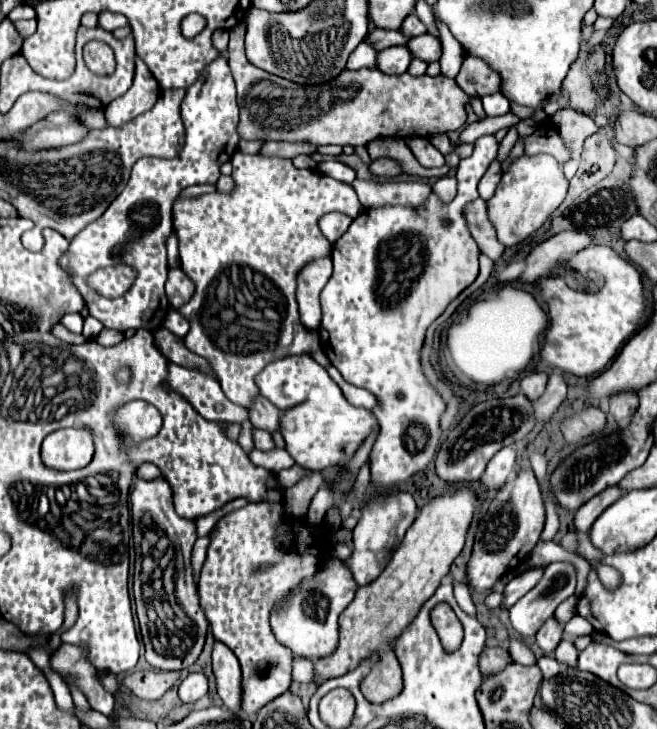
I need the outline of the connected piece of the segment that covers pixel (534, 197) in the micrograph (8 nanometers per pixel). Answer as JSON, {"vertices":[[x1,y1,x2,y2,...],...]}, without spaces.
{"vertices":[[519,156,507,172,503,172,495,194,487,200,487,216,497,230,497,238,505,246,515,246,531,232,543,226,551,212,565,200,569,180,563,174,561,164,551,156]]}

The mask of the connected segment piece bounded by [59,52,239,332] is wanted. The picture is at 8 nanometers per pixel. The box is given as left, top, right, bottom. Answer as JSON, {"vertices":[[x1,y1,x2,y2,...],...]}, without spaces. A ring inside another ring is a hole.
{"vertices":[[221,52,221,56,217,56,205,70,207,76,203,72,203,76,191,88,187,88,181,104,181,116,187,130,181,154,175,160,139,160,133,166,131,180,125,190,95,222,87,224,71,240,69,248,59,258,59,266,69,274,73,286,83,296,89,314,97,318,105,328,113,328,119,332,125,332,129,328,145,328,155,332,163,324,169,310,163,288,169,270,165,240,173,230,173,202,187,186,215,184,221,176,221,164,227,162,237,150,239,134,235,132,235,128,239,122,239,106,235,102,235,82,227,66,227,56],[113,264,129,264,137,270,135,284,123,298,117,300,109,300,91,292,85,282,85,278,97,268,107,268]]}

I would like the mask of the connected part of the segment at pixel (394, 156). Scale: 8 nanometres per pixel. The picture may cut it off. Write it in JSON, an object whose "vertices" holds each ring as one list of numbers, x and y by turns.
{"vertices":[[377,138,377,140,373,140,373,142,367,144,367,150,369,150,371,160,389,158,389,160,395,160,395,162,403,164,403,168,401,168,403,174,413,174,413,176,427,178,441,178,449,172,449,166,447,165,440,168,423,168,417,162,411,150,405,146,403,138]]}

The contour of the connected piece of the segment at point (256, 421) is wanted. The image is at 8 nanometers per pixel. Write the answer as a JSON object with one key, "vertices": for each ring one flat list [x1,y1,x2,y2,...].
{"vertices":[[255,396,255,400,249,406,249,420,255,428,263,428,267,432,273,432,279,428,279,408,275,408,269,400,263,396]]}

